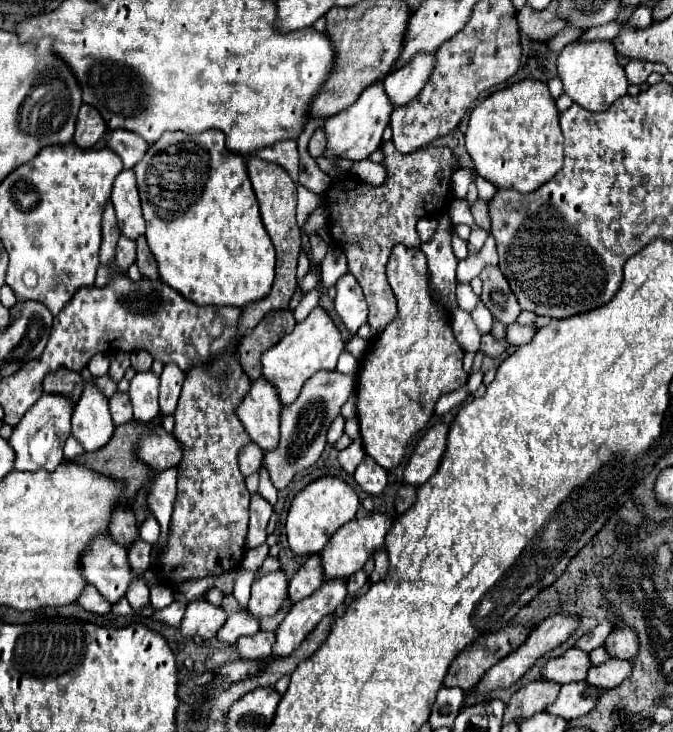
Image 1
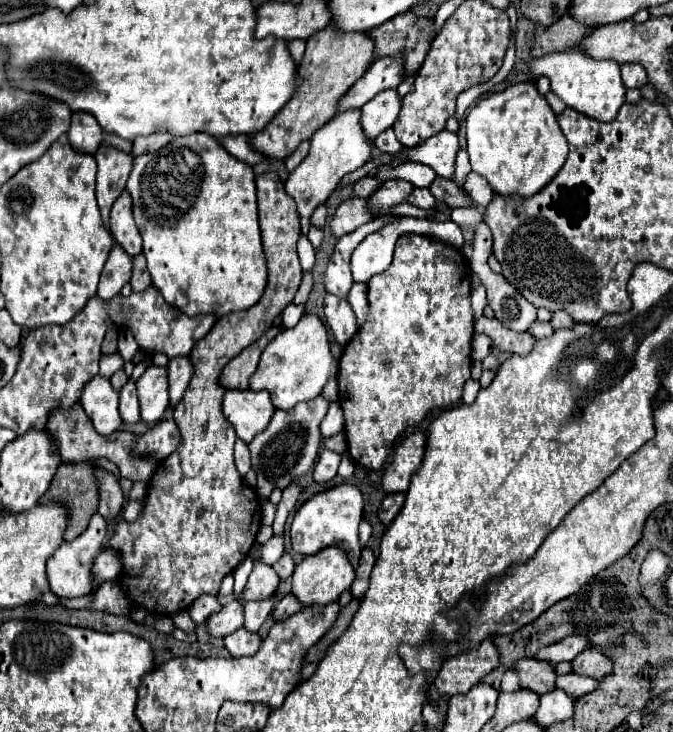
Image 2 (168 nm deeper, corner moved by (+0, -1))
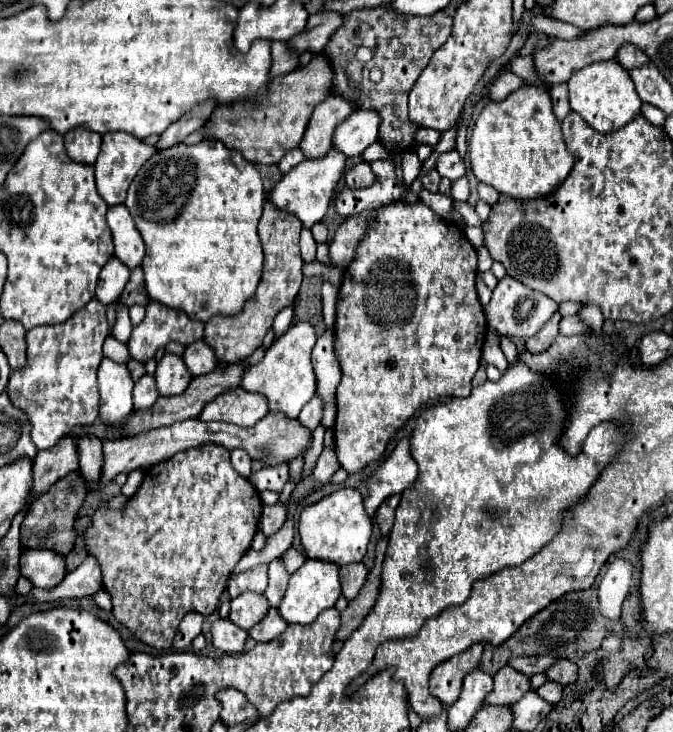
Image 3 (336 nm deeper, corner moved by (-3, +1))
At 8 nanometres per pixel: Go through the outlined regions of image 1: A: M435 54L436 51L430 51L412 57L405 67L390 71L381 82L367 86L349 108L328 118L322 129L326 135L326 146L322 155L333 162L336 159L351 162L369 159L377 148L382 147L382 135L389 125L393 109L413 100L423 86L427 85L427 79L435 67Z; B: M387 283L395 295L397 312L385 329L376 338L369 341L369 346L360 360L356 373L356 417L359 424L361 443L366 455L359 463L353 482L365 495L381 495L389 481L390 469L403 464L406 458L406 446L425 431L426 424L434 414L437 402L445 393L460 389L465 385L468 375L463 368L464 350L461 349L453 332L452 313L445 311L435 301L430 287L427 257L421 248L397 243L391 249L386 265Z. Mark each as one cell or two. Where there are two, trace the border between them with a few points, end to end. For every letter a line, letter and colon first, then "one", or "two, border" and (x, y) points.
A: two, border (381, 81), (386, 96), (394, 107)
B: two, border (366, 455), (369, 455), (388, 472)

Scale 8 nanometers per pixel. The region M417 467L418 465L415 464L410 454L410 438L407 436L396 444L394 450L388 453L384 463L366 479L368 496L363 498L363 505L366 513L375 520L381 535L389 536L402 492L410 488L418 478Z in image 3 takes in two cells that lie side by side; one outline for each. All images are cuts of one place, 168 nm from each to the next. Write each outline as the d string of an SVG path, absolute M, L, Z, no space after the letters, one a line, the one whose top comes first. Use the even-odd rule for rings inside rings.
M407 436L396 444L384 463L366 479L368 496L363 498L366 513L373 518L386 498L402 494L410 488L418 478L417 467L410 454L410 438Z
M395 494L383 501L379 505L376 515L374 515L373 520L375 520L381 535L389 536L392 530L393 523L395 521L395 511L398 508L399 501L401 499L401 494Z

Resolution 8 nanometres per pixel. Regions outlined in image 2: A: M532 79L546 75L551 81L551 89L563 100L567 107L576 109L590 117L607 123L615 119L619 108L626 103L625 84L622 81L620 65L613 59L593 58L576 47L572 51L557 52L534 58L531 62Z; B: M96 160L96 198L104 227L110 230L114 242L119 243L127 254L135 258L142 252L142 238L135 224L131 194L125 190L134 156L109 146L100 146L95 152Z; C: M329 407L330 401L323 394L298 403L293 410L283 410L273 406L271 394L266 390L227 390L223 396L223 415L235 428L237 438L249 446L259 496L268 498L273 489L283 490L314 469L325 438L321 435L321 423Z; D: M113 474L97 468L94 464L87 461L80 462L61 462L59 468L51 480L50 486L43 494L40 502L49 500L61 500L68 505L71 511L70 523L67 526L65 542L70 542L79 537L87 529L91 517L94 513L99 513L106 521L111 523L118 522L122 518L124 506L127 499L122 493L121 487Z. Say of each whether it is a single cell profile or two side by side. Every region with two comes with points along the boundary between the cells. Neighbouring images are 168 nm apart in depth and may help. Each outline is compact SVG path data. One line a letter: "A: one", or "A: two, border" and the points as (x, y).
A: one
B: two, border (124, 188), (111, 205), (109, 212), (110, 229)
C: two, border (276, 409), (266, 428), (249, 444)
D: two, border (97, 468), (96, 473), (100, 479), (98, 486), (98, 511)

